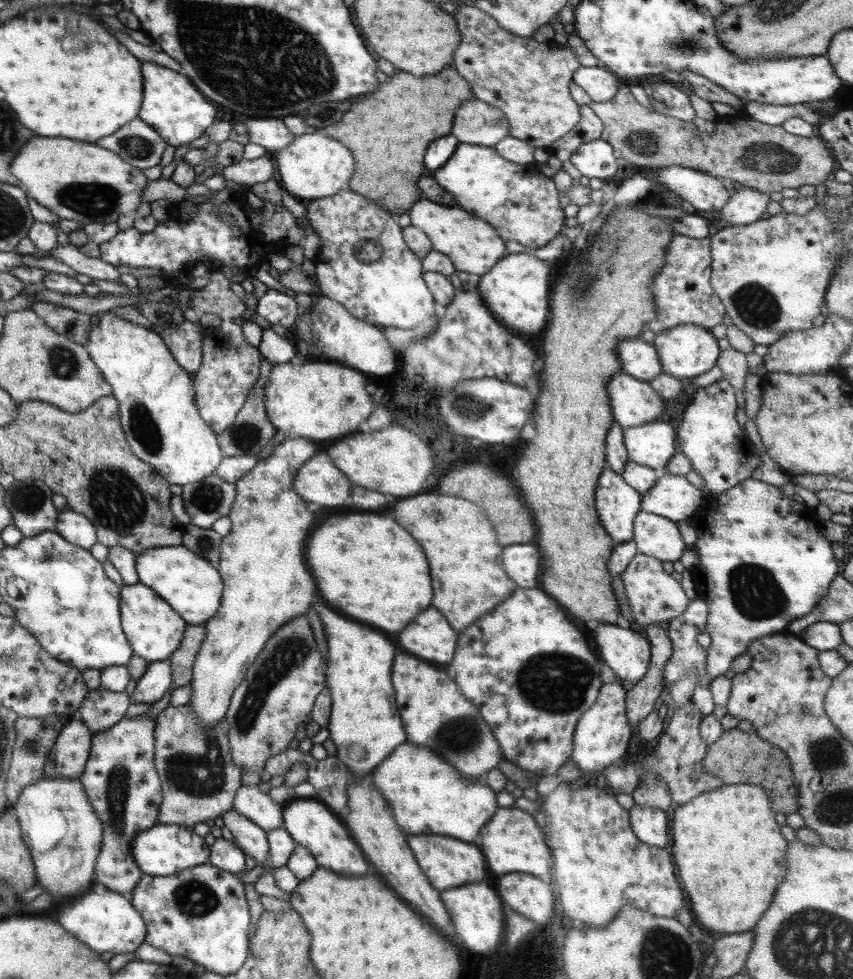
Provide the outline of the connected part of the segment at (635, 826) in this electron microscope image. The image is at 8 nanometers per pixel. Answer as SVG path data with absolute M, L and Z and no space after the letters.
M634 805L628 814L631 830L637 840L657 848L667 844L667 818L662 810Z

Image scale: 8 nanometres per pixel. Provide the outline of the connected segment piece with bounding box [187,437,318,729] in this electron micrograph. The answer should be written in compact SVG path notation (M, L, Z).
M285 437L268 457L258 460L249 472L234 482L236 493L227 513L231 529L227 536L221 538L219 564L216 567L223 584L221 602L213 616L203 624L205 638L191 667L190 701L187 706L193 709L202 729L212 727L224 716L235 687L244 679L265 641L281 625L295 616L301 616L311 604L315 584L305 568L305 542L313 526L313 514L307 510L309 505L294 491L293 481L298 468L317 451L313 442L307 442L305 438L293 440Z

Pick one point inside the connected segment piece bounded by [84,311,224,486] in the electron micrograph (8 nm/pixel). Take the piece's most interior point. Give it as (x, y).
(156, 407)

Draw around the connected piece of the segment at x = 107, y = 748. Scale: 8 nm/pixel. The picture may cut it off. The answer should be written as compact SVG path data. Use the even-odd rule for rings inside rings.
M146 715L123 717L104 731L96 732L91 737L91 748L84 769L78 776L89 799L90 807L102 824L100 851L94 864L95 880L93 884L102 884L104 888L129 896L133 887L141 878L142 872L132 861L130 844L137 832L147 830L158 823L159 805L162 792L160 780L153 762L155 721Z

